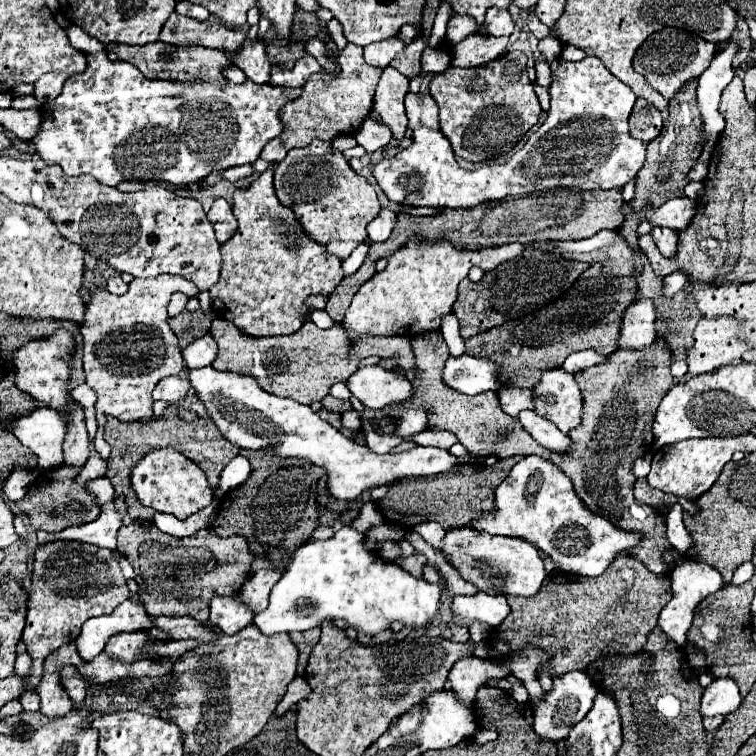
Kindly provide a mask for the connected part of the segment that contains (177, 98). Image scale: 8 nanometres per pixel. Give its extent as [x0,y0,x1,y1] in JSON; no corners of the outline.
[29,24,301,186]

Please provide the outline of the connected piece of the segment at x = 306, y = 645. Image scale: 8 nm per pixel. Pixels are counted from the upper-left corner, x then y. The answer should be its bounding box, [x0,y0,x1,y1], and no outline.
[289,628,321,676]

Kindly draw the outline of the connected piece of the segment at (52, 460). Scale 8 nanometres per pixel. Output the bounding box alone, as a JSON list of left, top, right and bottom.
[15,410,67,470]

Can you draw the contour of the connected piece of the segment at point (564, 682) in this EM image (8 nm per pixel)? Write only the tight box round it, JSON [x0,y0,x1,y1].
[535,670,597,742]

